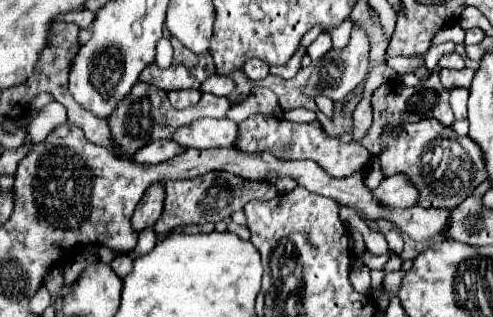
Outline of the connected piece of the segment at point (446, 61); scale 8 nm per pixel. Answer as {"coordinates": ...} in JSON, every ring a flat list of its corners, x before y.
{"coordinates":[[449,53,449,55,443,55,439,59,439,67,447,67,447,69,463,69,465,67,465,61,461,55,457,53]]}

